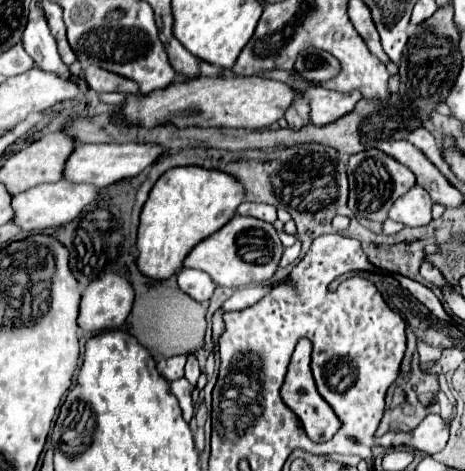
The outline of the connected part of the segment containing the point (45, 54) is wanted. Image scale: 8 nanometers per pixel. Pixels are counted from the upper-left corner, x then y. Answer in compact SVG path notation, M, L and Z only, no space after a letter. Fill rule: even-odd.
M41 18L39 22L27 24L27 28L23 32L23 46L25 46L25 52L33 58L37 68L57 74L59 78L77 80L77 78L73 78L69 68L61 62L61 58L57 54L57 44L49 32L45 18Z

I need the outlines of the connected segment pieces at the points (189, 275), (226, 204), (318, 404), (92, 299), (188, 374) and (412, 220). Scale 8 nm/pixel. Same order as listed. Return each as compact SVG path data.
M183 268L177 274L177 282L179 282L179 288L183 292L187 292L191 298L195 298L197 302L207 302L217 286L209 278L209 274L201 272L201 270L191 270L191 268Z
M199 166L173 168L153 186L143 204L137 228L137 258L141 274L151 280L167 280L183 268L183 260L195 244L223 228L243 202L243 186L229 174Z
M303 338L303 340L299 340L299 344L297 344L297 348L293 352L293 358L291 358L285 382L281 386L281 398L299 416L299 420L301 420L307 436L313 442L327 442L341 428L341 420L337 418L337 414L333 412L333 408L319 396L319 392L315 388L315 380L313 380L311 368L309 368L309 362L311 362L311 342Z
M105 274L93 280L81 294L77 326L85 332L119 328L129 316L133 288L119 274Z
M189 356L187 358L187 364L185 364L185 378L195 386L197 380L199 380L199 364L195 360L195 356Z
M413 186L407 194L403 194L393 208L389 210L389 218L401 222L405 226L425 226L431 222L431 198L421 186Z

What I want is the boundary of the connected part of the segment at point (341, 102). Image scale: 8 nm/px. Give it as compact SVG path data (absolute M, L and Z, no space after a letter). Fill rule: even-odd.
M309 88L305 90L305 96L309 98L311 106L311 122L315 126L327 126L345 114L349 114L355 104L361 100L361 92L353 90L349 94L341 94L335 90L325 90L325 88Z

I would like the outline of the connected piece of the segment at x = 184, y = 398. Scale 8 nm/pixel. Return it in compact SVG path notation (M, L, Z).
M179 378L177 382L171 382L171 384L169 384L169 390L171 390L171 394L179 400L179 406L181 406L181 412L183 412L183 420L189 422L191 416L193 416L193 406L191 406L193 386L191 386L185 378Z

